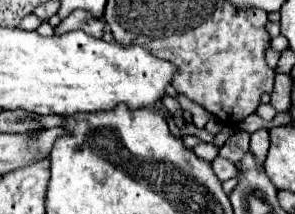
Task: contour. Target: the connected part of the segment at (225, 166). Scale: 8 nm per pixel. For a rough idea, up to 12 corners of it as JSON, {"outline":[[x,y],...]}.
{"outline":[[219,156],[211,162],[221,182],[239,172],[235,164]]}

